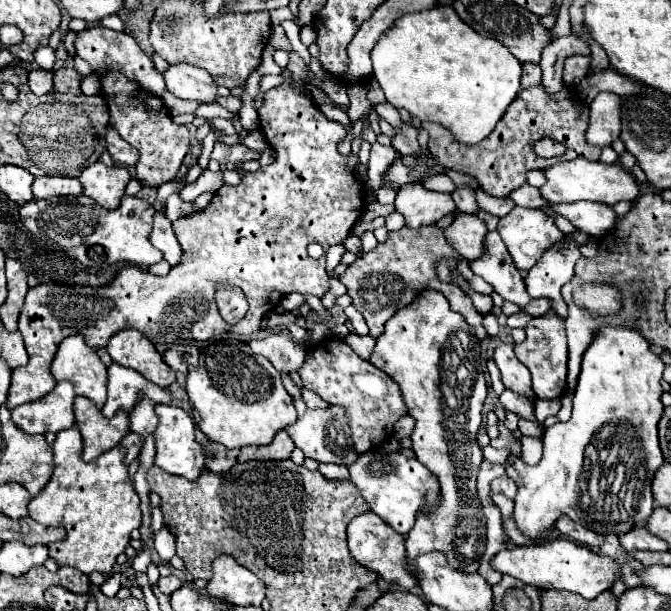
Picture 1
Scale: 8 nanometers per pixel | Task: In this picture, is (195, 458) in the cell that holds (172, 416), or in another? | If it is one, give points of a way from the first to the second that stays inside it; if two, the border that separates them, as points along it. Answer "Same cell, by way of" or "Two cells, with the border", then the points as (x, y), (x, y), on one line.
Same cell, by way of (175, 446)

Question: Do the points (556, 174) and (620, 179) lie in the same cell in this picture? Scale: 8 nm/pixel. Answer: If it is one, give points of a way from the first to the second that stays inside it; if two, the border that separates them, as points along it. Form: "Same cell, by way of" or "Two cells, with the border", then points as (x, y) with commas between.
Same cell, by way of (593, 177)

